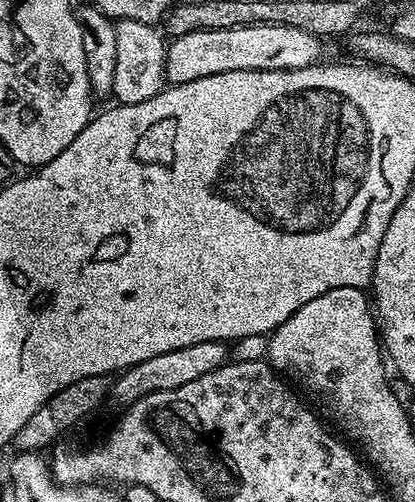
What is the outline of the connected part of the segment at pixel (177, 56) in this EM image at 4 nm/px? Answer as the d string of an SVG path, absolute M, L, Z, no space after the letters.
M281 24L189 32L167 42L166 81L176 86L189 84L189 80L201 80L201 76L217 76L217 72L309 68L320 65L323 46L317 36L301 32L301 28L285 28Z

